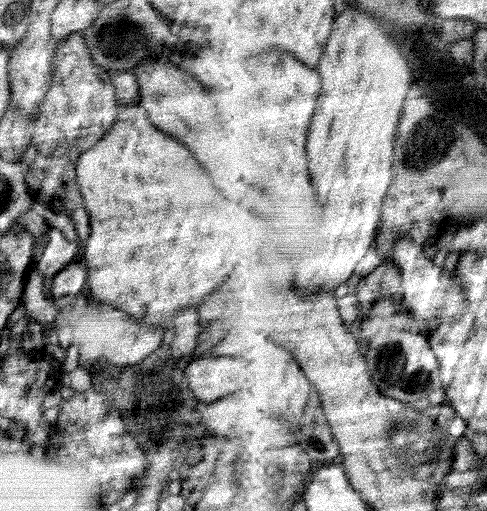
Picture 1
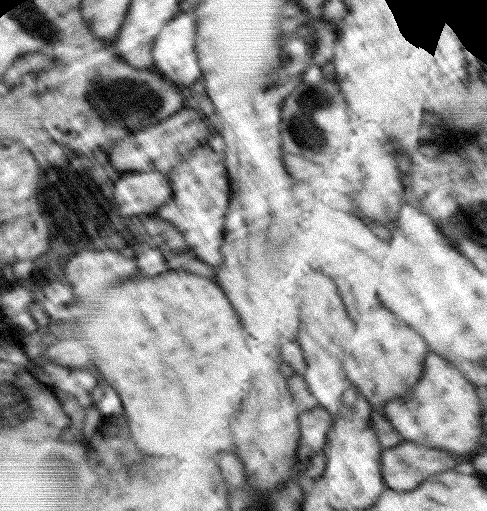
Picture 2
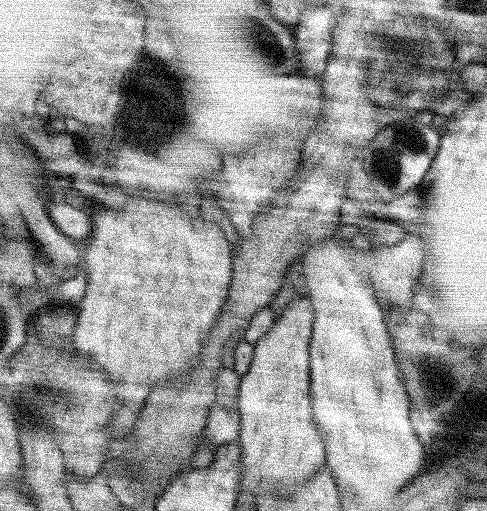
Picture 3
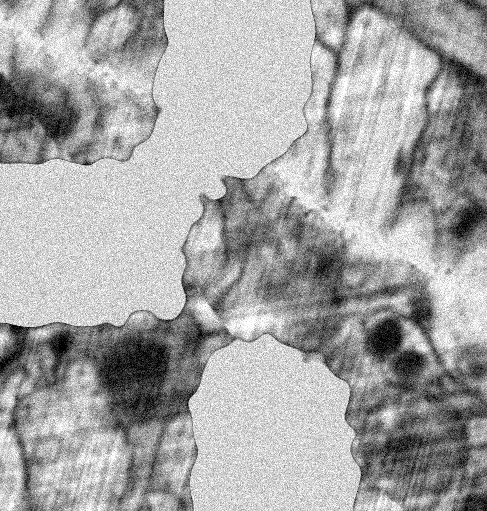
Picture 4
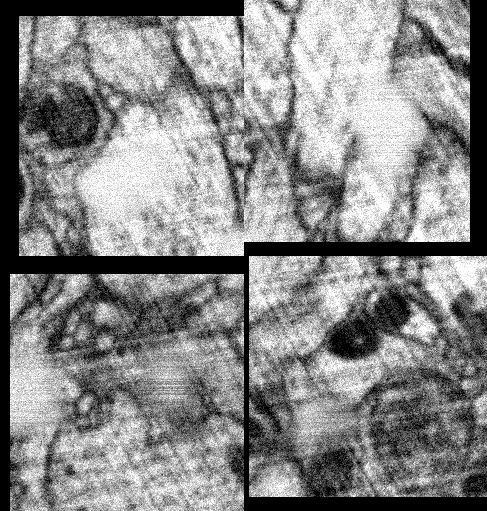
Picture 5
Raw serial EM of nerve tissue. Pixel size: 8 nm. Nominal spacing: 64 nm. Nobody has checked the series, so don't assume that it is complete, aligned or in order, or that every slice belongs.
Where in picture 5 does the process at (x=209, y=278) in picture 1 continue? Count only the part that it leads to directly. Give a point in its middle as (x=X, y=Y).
(x=159, y=213)

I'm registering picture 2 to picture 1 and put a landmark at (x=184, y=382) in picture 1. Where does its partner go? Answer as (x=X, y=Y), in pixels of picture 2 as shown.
(x=107, y=206)

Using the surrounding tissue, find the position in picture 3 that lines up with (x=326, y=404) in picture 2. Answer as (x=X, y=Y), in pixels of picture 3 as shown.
(x=243, y=413)

